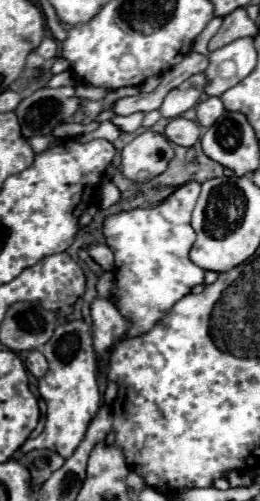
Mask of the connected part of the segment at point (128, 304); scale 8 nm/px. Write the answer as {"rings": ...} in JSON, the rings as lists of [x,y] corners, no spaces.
{"rings":[[[188,180],[178,186],[156,208],[136,208],[114,214],[104,222],[108,248],[116,258],[116,306],[124,318],[132,322],[128,336],[140,336],[158,324],[172,306],[190,294],[196,284],[204,282],[204,270],[190,262],[188,252],[196,240],[190,226],[190,214],[200,196],[200,182]]]}

